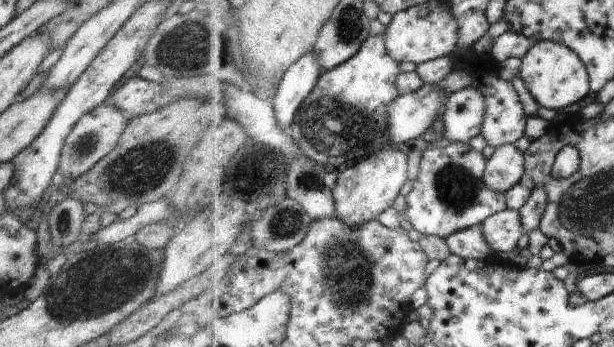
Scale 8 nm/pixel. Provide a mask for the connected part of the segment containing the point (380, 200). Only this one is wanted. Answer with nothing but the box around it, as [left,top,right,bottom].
[333,147,408,226]

